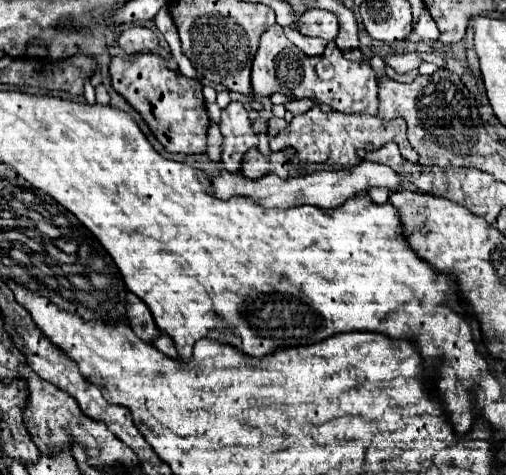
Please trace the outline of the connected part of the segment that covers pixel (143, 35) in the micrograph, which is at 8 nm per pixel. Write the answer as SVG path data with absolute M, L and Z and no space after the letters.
M129 26L127 30L123 30L119 34L117 44L129 56L133 56L133 54L147 54L147 52L153 52L157 48L157 36L155 36L155 32L151 28Z

